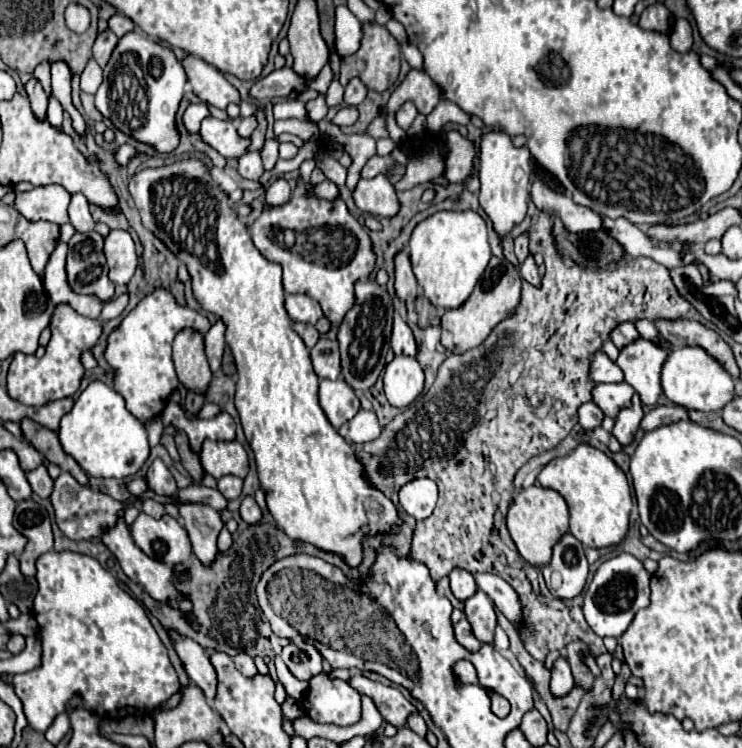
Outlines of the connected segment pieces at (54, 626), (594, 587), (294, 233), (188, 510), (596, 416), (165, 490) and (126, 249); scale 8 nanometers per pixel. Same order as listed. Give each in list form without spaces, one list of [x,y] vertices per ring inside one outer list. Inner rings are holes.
[[[49,552],[49,554],[43,554],[37,560],[37,582],[39,582],[39,590],[37,590],[37,596],[35,596],[35,602],[33,602],[33,610],[35,610],[35,620],[39,622],[39,638],[41,638],[41,644],[43,644],[43,666],[33,670],[33,672],[27,672],[27,674],[15,674],[13,680],[11,680],[11,684],[15,688],[15,694],[23,702],[23,710],[25,710],[25,716],[27,716],[27,722],[29,722],[31,728],[35,728],[39,732],[45,732],[49,728],[49,724],[53,722],[53,718],[65,710],[65,704],[73,694],[79,694],[83,698],[85,708],[95,712],[97,716],[105,716],[105,714],[109,714],[109,716],[133,716],[133,714],[141,714],[141,712],[147,712],[149,708],[159,706],[161,702],[165,702],[167,698],[171,698],[179,690],[179,680],[177,680],[177,674],[175,674],[175,670],[169,662],[167,650],[165,650],[163,642],[159,640],[155,628],[151,626],[145,610],[141,608],[141,604],[137,600],[133,600],[127,592],[121,590],[119,582],[105,568],[101,568],[101,564],[95,558],[75,554],[75,552]]]
[[[621,552],[609,560],[605,560],[597,568],[597,572],[585,592],[583,612],[585,612],[585,620],[591,626],[591,630],[599,636],[619,638],[631,624],[635,612],[649,606],[649,594],[651,594],[649,582],[651,582],[651,574],[645,570],[643,562],[637,560],[635,556]]]
[[[299,180],[292,198],[281,208],[273,208],[267,212],[261,212],[261,216],[251,224],[251,238],[257,250],[271,262],[277,262],[283,266],[283,288],[285,294],[307,294],[315,298],[323,314],[333,320],[337,326],[345,312],[353,306],[353,282],[359,278],[367,278],[375,264],[375,254],[371,250],[369,234],[363,230],[363,226],[349,214],[345,202],[339,198],[335,202],[313,198],[305,194],[303,182]]]
[[[177,502],[181,524],[185,526],[193,552],[197,560],[211,568],[217,560],[217,536],[223,528],[221,514],[213,510],[209,504],[197,504],[197,502]]]
[[[585,402],[579,406],[579,424],[585,428],[585,430],[593,430],[597,426],[601,426],[601,420],[603,420],[603,412],[593,404],[593,402]]]
[[[157,458],[153,460],[153,464],[147,470],[147,484],[153,492],[161,494],[161,496],[169,496],[169,498],[177,498],[177,484],[173,474],[169,472],[169,468]]]
[[[111,230],[105,238],[103,252],[109,264],[109,278],[115,284],[127,284],[139,262],[131,234],[127,230]]]

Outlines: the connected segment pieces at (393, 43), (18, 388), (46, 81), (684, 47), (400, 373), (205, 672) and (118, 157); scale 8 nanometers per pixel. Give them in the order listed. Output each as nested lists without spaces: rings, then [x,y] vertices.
[[[365,22],[361,48],[351,56],[341,58],[341,84],[345,86],[351,78],[357,76],[357,78],[361,78],[361,82],[365,82],[367,88],[371,88],[375,92],[383,92],[399,76],[399,68],[401,68],[399,58],[401,58],[401,48],[399,48],[397,40],[387,32],[387,28],[377,22]]]
[[[57,306],[51,318],[51,340],[41,358],[15,354],[7,372],[7,392],[13,400],[27,406],[43,406],[51,400],[59,400],[65,396],[73,396],[79,390],[83,378],[83,366],[79,362],[79,354],[83,348],[93,348],[97,338],[101,336],[101,322],[93,318],[85,318],[77,314],[71,306]]]
[[[43,62],[33,72],[33,76],[39,80],[47,96],[51,96],[50,64]]]
[[[677,18],[671,30],[671,46],[677,52],[687,52],[693,46],[693,28],[685,18]]]
[[[395,356],[393,362],[389,362],[385,368],[383,382],[389,404],[397,408],[405,408],[421,394],[425,374],[415,358]]]
[[[171,634],[171,640],[189,678],[203,690],[207,700],[213,700],[217,694],[217,672],[209,660],[207,650],[201,648],[197,642],[175,634]]]
[[[123,144],[123,146],[119,146],[119,148],[117,148],[117,152],[115,152],[115,164],[117,164],[119,168],[127,166],[127,162],[129,162],[129,158],[131,158],[133,154],[135,154],[133,146],[129,146],[129,144]]]

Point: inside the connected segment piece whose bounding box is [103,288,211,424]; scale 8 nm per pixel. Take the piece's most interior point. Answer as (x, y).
(139, 350)

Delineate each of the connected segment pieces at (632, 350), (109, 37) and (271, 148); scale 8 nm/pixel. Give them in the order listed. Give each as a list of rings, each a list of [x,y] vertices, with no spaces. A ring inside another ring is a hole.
[[[639,336],[619,352],[617,366],[623,370],[625,382],[635,388],[635,392],[641,396],[641,402],[647,406],[653,406],[663,392],[661,368],[671,350],[673,346],[665,338],[651,342]]]
[[[105,30],[105,32],[101,32],[101,34],[97,36],[95,46],[93,46],[93,58],[97,60],[97,64],[99,64],[101,68],[105,68],[105,64],[109,62],[111,52],[115,50],[117,42],[119,42],[119,38],[117,38],[111,30]]]
[[[265,140],[265,146],[261,150],[261,158],[263,158],[263,168],[265,170],[273,170],[279,158],[279,150],[277,150],[277,140]]]

